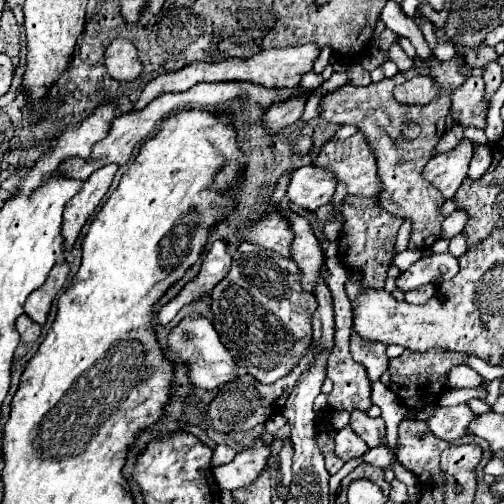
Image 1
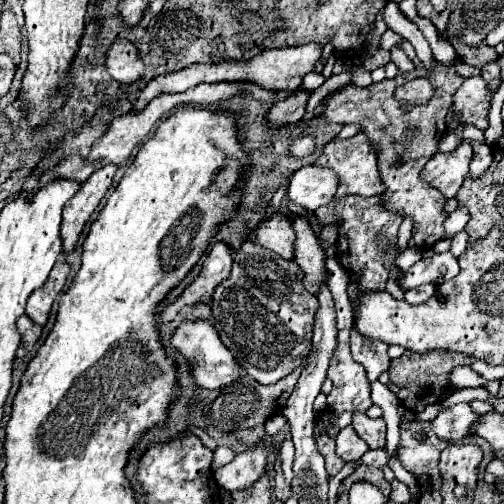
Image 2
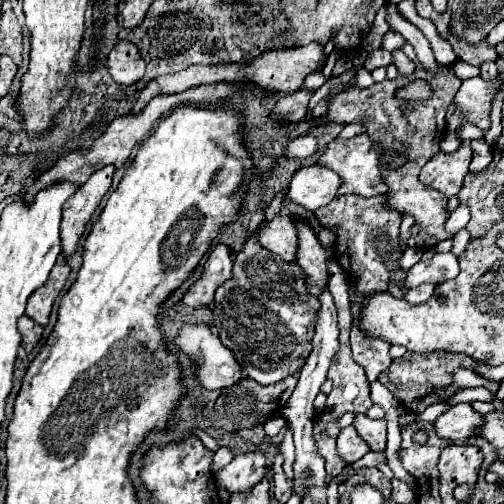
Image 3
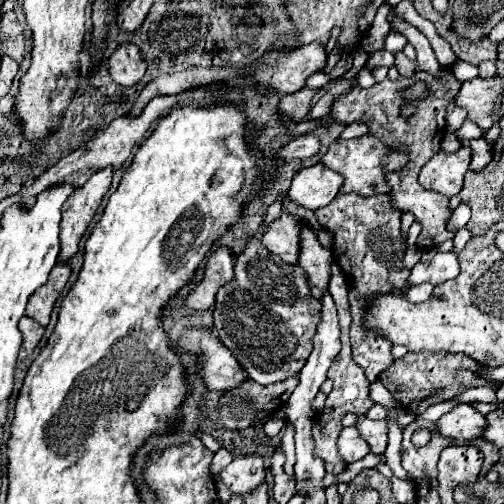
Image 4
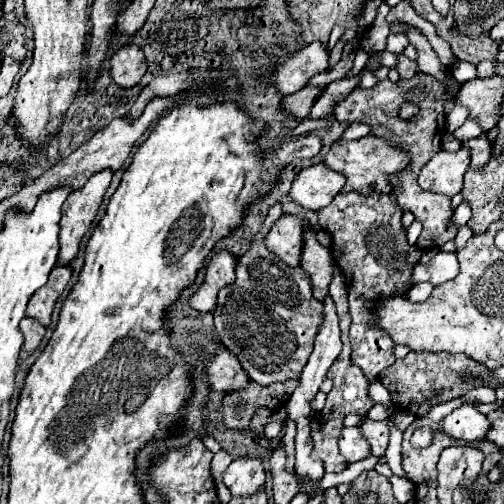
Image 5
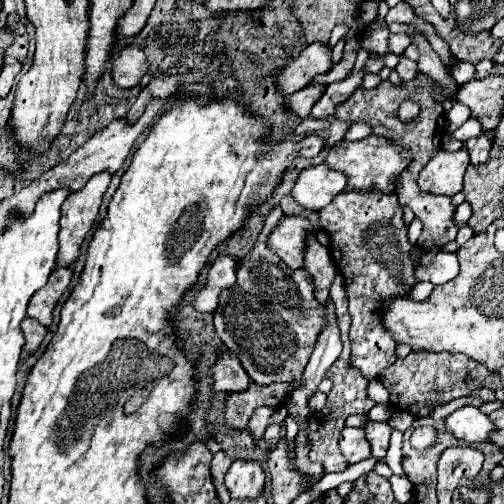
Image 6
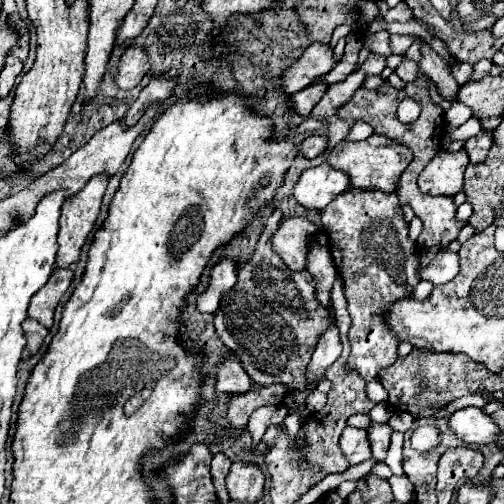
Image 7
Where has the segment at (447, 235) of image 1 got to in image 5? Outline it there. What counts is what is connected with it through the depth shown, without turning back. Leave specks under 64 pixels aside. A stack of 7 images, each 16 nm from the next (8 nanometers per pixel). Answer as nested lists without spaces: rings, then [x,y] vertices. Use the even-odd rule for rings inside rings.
[[[460,204],[456,210],[454,210],[454,214],[452,214],[452,226],[454,228],[462,228],[462,226],[466,226],[466,222],[470,220],[470,208],[468,208],[468,204]]]

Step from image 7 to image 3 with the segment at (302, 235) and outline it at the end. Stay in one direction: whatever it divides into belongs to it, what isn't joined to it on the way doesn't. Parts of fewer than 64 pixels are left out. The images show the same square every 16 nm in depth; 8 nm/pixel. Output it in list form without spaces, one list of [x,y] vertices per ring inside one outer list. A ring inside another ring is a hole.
[[[280,214],[270,222],[260,224],[258,232],[254,234],[258,242],[282,256],[288,262],[294,262],[296,258],[296,230],[294,230],[294,220],[290,214]]]

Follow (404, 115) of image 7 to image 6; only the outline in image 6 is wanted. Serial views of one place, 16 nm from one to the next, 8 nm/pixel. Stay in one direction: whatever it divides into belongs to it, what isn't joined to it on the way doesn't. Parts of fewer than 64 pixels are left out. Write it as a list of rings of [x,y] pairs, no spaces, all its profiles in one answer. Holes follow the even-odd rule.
[[[404,100],[404,102],[400,104],[400,108],[398,108],[398,118],[400,118],[402,122],[410,122],[410,120],[414,120],[414,118],[418,116],[418,112],[420,112],[420,106],[418,106],[416,102]]]

